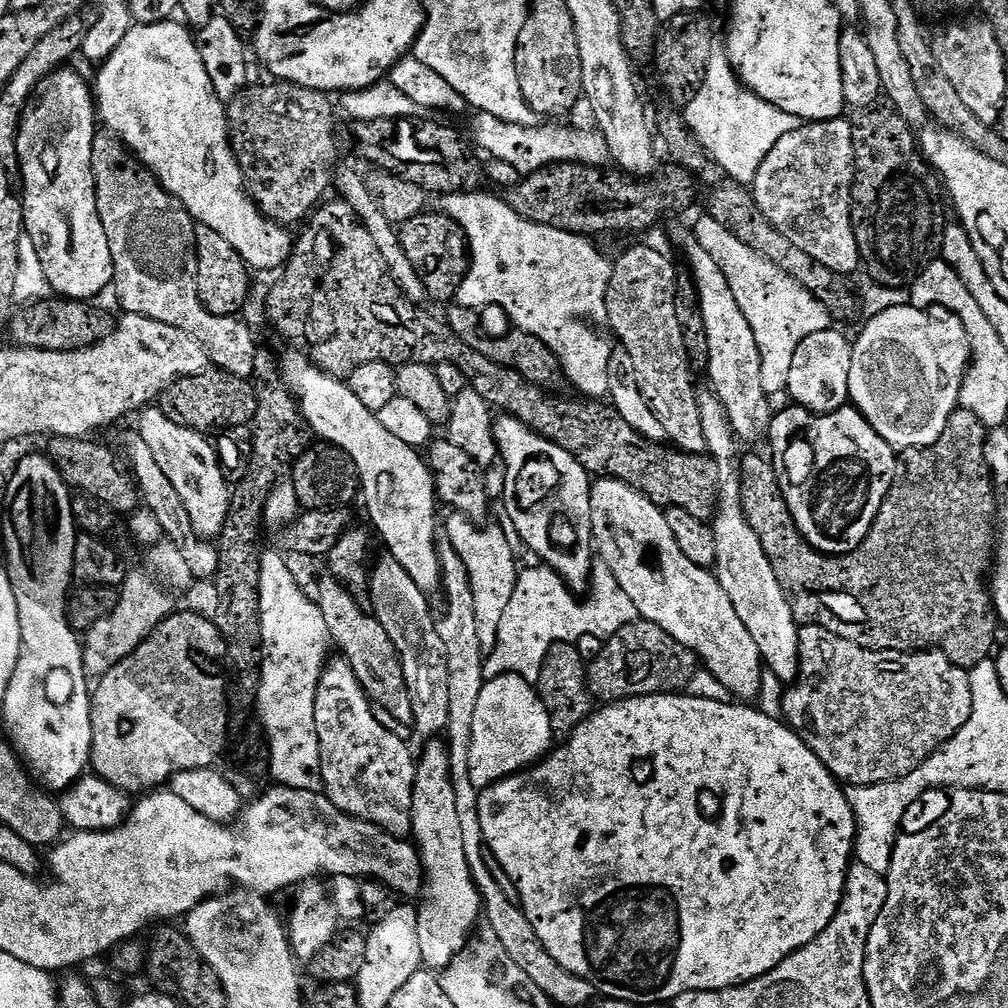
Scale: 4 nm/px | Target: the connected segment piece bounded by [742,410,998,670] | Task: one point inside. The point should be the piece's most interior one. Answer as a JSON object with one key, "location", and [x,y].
{"location":[918,582]}

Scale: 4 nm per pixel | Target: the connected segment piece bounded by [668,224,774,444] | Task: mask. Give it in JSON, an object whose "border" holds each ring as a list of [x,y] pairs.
{"border":[[[676,224],[669,230],[668,236],[684,251],[688,259],[693,282],[696,283],[697,296],[700,299],[702,319],[705,322],[703,343],[708,344],[708,376],[712,379],[711,391],[718,399],[728,415],[728,425],[736,434],[737,441],[756,444],[763,441],[772,424],[774,407],[770,401],[770,393],[762,386],[762,358],[758,350],[758,342],[754,342],[754,330],[742,314],[738,302],[734,298],[734,290],[730,290],[728,275],[710,258],[706,246],[702,246],[699,235],[682,225]]]}

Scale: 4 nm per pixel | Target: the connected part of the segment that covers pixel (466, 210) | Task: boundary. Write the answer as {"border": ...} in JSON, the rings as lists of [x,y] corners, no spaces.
{"border":[[[485,190],[454,192],[443,197],[439,211],[448,216],[468,237],[470,267],[455,303],[462,308],[485,310],[490,306],[502,308],[514,322],[513,327],[538,338],[557,358],[565,379],[576,386],[583,397],[600,400],[611,391],[612,346],[590,328],[586,320],[605,325],[608,321],[605,296],[609,292],[613,261],[607,260],[591,239],[563,232],[550,226],[532,224],[520,217],[507,199],[491,196]]]}

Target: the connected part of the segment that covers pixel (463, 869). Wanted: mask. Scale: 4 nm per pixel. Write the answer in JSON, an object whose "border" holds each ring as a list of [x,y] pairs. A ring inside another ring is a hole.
{"border":[[[440,738],[427,741],[424,753],[418,756],[416,784],[413,786],[411,835],[426,869],[426,887],[422,893],[424,905],[416,917],[419,943],[424,962],[437,960],[445,966],[459,954],[470,940],[468,931],[482,916],[480,889],[472,879],[466,850],[462,842],[462,826],[458,826],[456,794],[452,785],[452,754]]]}

